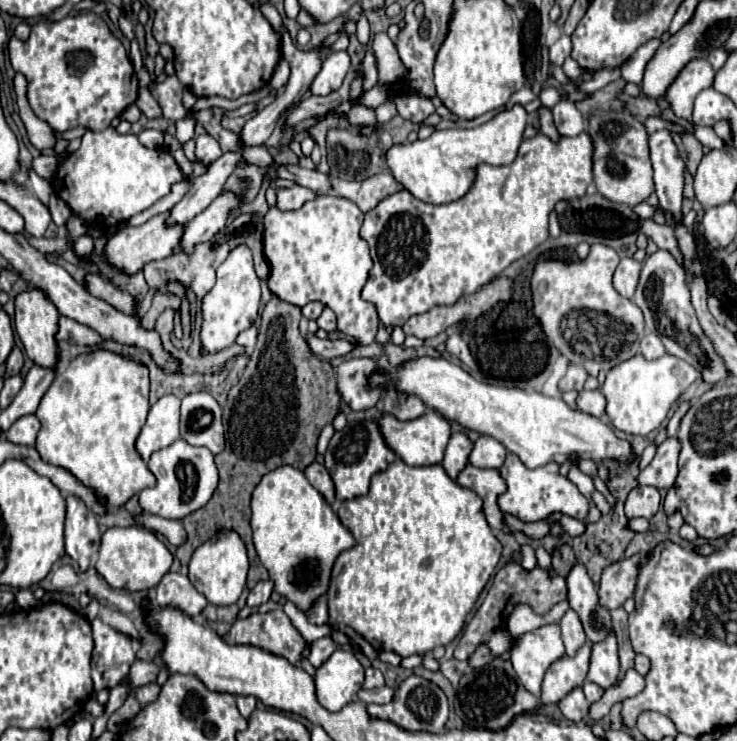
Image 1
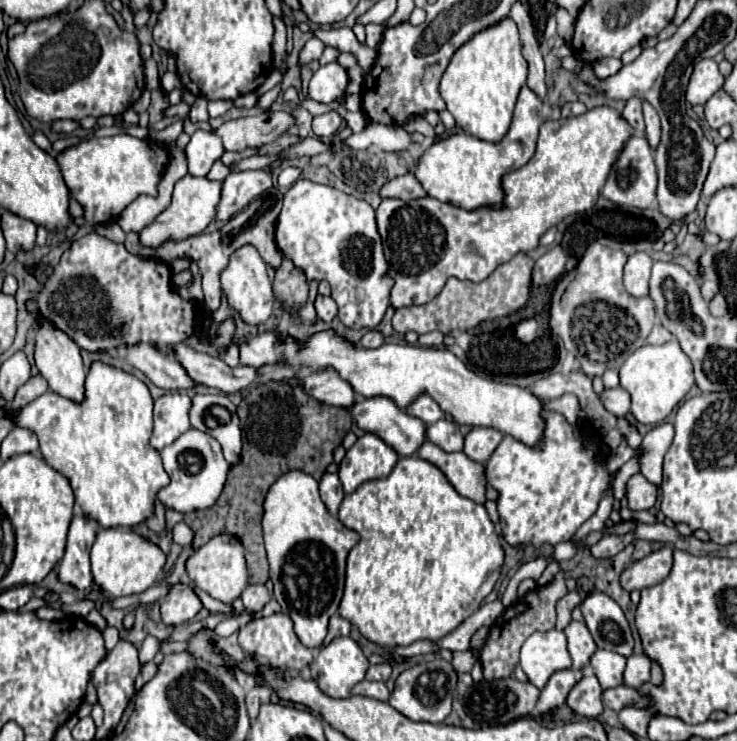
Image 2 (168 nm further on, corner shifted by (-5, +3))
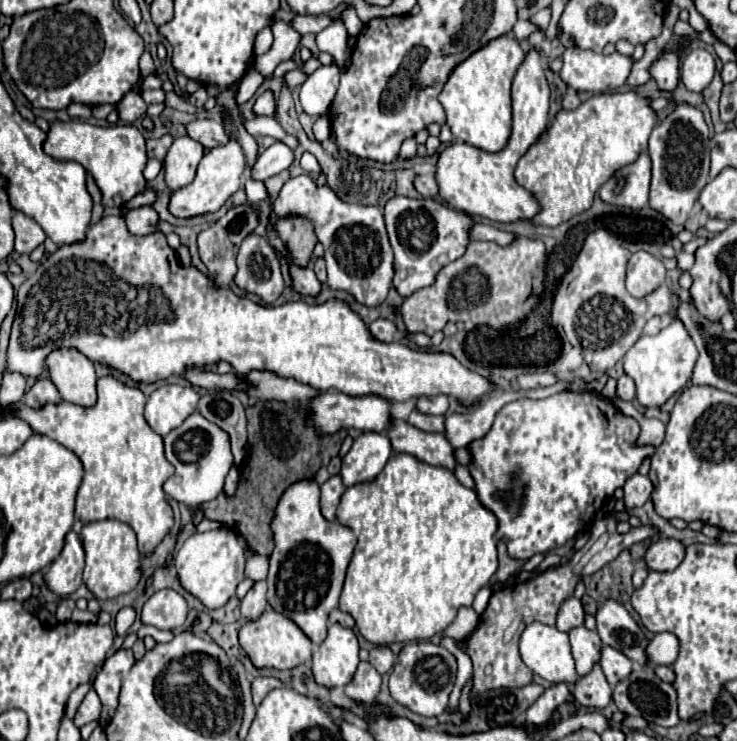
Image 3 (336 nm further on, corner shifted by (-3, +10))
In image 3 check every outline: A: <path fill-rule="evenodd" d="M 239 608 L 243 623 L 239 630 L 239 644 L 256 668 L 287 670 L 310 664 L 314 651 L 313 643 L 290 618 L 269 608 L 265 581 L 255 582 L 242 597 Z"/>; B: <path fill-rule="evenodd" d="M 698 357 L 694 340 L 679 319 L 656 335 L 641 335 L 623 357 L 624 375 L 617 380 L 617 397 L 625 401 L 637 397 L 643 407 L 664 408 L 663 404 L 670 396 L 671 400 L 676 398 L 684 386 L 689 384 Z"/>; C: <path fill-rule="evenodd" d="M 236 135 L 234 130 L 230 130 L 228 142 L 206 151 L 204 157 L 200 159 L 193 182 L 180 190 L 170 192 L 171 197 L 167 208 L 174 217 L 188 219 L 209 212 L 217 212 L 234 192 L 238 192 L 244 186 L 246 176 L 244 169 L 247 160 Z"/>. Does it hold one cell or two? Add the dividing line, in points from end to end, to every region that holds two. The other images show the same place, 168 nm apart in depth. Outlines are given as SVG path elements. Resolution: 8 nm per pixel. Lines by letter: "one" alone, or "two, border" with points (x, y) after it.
A: two, border (268, 608), (256, 619), (242, 620)
B: two, border (624, 373), (633, 379), (636, 396)
C: one

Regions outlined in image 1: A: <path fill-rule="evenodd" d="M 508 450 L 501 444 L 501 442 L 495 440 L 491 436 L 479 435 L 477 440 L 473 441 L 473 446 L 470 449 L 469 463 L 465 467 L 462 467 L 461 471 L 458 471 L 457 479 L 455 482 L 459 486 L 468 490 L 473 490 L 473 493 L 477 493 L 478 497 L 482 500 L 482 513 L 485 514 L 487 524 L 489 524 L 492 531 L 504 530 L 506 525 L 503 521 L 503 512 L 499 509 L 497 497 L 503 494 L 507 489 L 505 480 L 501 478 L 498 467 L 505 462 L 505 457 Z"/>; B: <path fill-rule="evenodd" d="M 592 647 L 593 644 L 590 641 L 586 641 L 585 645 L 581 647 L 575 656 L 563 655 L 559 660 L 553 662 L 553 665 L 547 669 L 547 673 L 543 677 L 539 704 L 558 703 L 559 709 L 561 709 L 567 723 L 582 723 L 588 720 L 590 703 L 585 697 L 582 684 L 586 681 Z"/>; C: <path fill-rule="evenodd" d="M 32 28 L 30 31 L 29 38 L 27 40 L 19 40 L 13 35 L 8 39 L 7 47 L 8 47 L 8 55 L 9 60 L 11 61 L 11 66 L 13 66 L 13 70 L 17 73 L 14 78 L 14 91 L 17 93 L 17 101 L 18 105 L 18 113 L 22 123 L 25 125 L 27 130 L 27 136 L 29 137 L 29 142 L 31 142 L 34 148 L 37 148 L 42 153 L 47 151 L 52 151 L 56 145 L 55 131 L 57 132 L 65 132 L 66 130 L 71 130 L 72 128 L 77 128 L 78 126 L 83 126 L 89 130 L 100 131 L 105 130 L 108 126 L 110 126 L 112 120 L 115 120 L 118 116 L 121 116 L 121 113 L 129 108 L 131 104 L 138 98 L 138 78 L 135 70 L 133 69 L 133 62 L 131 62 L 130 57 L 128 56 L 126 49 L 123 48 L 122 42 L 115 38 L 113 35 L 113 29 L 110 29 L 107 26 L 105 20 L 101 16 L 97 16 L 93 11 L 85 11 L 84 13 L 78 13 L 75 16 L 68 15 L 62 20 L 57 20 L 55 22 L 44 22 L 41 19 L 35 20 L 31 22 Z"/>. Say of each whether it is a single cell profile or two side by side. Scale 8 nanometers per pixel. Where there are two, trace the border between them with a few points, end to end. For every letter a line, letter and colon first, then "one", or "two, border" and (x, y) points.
A: two, border (469, 463), (477, 467), (497, 470)
B: two, border (581, 686), (577, 685), (574, 687), (558, 703)
C: two, border (17, 73), (19, 72), (26, 80), (25, 95), (30, 109), (55, 130)

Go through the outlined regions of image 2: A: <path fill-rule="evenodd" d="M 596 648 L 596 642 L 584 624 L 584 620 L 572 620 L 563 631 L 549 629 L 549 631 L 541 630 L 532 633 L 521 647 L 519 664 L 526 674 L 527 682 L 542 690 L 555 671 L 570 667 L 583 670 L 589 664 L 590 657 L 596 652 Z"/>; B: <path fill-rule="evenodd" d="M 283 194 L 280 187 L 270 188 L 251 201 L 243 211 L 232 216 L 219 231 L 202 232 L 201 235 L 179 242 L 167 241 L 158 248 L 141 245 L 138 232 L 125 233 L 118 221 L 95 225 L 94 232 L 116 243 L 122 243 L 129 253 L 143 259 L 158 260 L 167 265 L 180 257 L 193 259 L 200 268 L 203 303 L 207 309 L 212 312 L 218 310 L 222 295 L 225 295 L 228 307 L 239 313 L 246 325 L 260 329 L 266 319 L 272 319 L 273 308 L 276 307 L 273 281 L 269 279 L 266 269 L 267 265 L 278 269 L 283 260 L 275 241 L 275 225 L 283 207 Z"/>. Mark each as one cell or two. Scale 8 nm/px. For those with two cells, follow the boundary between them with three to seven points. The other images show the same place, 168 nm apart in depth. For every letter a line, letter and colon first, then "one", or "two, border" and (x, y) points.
A: two, border (563, 629), (566, 638), (566, 648), (569, 652), (572, 666)
B: two, border (267, 264), (252, 245), (244, 244), (240, 246), (228, 258), (218, 276), (223, 294)

